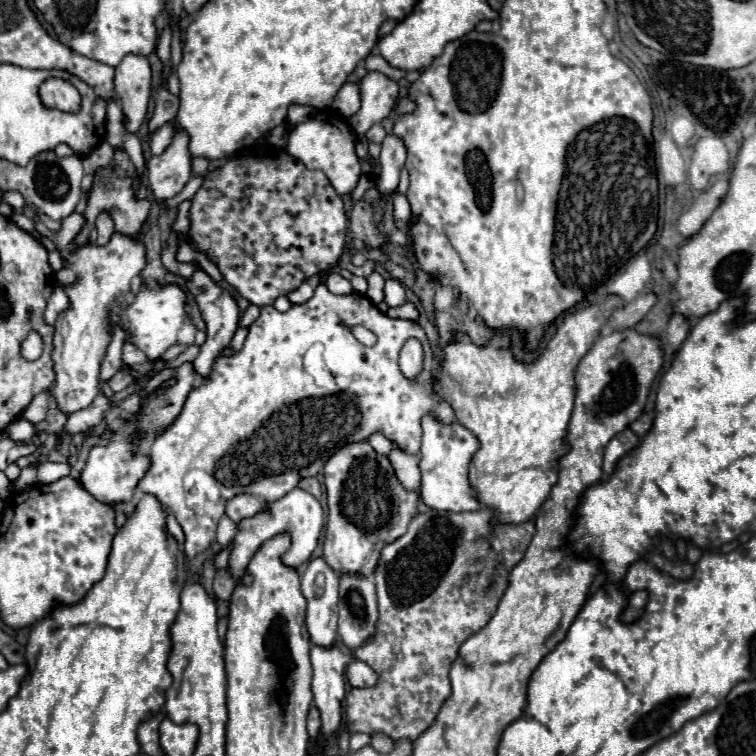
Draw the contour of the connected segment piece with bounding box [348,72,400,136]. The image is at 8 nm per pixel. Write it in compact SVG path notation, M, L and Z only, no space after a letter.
M368 72L360 80L360 94L362 106L348 120L358 136L362 136L372 124L384 120L394 110L400 96L400 86L382 72Z

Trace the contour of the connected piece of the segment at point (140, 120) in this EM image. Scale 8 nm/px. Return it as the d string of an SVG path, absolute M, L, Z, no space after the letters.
M126 56L116 66L114 90L124 112L124 126L128 134L136 134L146 120L150 76L150 64L146 56Z

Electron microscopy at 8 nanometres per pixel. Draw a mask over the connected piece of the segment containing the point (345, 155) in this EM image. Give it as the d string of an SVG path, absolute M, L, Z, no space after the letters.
M310 118L302 124L296 124L288 136L288 152L298 160L302 160L306 168L322 170L340 196L350 194L362 174L360 158L356 156L356 150L354 150L354 134L342 132L332 122L326 122L326 120L322 122L322 120Z

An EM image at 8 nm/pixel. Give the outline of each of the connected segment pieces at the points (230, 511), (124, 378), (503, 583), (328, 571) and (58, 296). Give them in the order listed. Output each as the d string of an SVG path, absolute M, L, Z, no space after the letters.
M238 494L226 502L226 514L234 522L242 522L244 518L256 516L264 508L264 502L252 494Z
M120 370L120 372L116 372L116 374L108 380L108 384L110 384L112 392L120 392L120 390L124 390L128 384L132 384L132 376L130 376L128 372Z
M482 508L478 512L426 512L418 514L404 536L382 548L374 582L378 588L378 622L376 634L354 650L354 656L366 662L378 674L378 682L370 688L352 688L344 700L346 726L350 734L382 732L394 740L420 736L436 718L442 702L450 696L448 670L458 656L460 644L478 632L496 612L498 600L508 586L508 570L524 556L532 536L534 520L520 526L490 526L492 512Z
M322 558L310 560L302 574L302 594L308 602L306 628L312 644L332 646L336 642L338 576Z
M56 288L52 292L52 296L50 296L50 300L48 300L48 306L46 306L46 312L44 312L44 322L50 324L50 326L54 326L58 314L64 308L68 308L68 296L66 296L66 292L62 288Z

